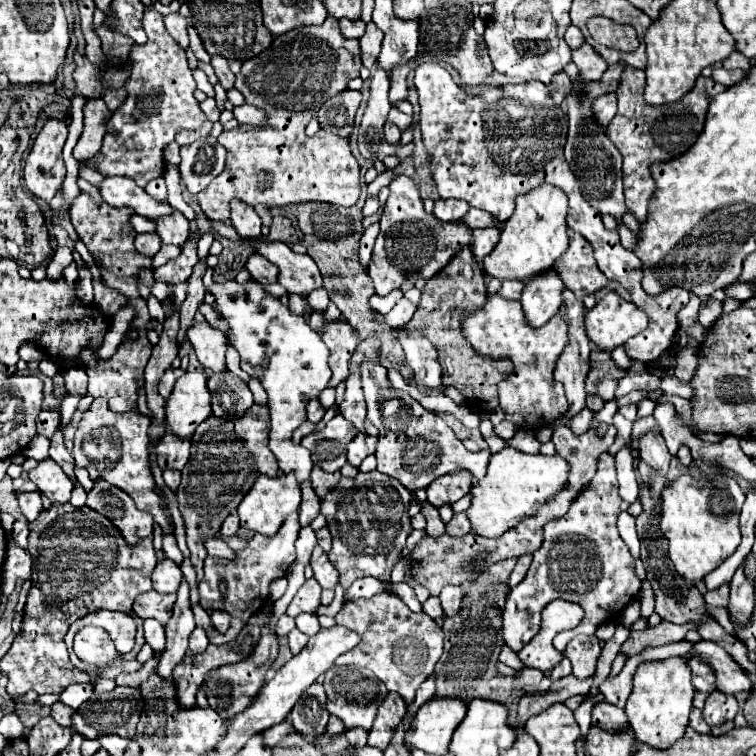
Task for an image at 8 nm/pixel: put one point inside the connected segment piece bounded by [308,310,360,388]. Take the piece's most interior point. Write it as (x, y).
(340, 336)

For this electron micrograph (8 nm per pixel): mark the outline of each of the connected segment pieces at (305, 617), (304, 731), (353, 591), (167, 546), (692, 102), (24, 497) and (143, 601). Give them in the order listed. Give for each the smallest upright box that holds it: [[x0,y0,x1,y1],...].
[[295,613,321,636],[292,682,328,742],[345,577,391,601],[162,538,182,564],[606,62,726,222],[18,492,42,522],[134,590,176,626]]

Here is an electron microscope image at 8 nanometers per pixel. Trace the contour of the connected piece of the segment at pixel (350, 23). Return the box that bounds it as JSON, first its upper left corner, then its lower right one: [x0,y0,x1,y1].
[340,20,366,38]

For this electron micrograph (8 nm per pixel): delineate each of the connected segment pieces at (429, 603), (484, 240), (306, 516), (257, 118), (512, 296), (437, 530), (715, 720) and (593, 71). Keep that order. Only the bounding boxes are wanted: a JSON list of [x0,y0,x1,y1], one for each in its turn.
[[422,596,442,618],[472,228,500,260],[300,482,320,526],[232,104,266,126],[498,282,524,300],[422,504,444,538],[702,690,738,726],[572,44,608,80]]

